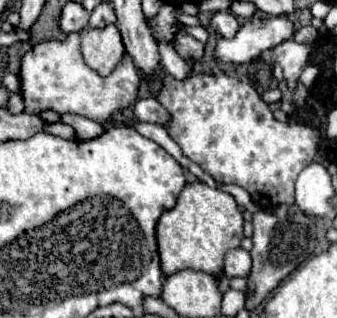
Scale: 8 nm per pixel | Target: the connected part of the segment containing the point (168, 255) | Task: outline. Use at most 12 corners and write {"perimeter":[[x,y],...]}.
{"perimeter":[[195,181],[157,221],[165,277],[223,273],[235,199]]}

